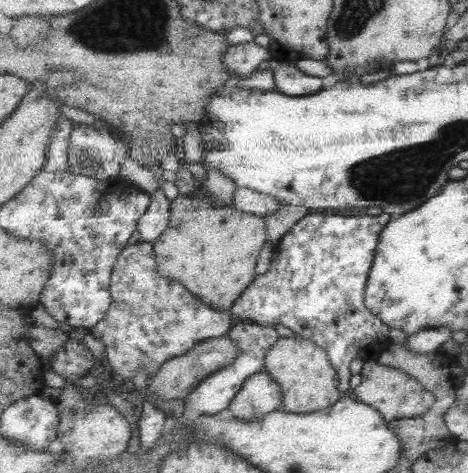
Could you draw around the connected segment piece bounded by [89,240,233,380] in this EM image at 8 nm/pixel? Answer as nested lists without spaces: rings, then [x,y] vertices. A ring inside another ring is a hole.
[[[138,240],[125,247],[112,275],[113,304],[105,319],[89,330],[105,343],[106,357],[117,380],[123,377],[133,380],[145,370],[148,378],[153,378],[167,360],[183,356],[197,344],[232,331],[231,310],[217,310],[205,304],[183,284],[161,278],[156,269],[154,243]]]

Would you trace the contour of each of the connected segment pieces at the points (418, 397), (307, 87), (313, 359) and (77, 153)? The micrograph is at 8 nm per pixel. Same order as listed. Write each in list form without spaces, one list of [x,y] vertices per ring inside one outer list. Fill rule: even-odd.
[[[367,361],[361,374],[362,381],[351,393],[358,401],[373,405],[388,422],[397,419],[421,417],[437,403],[433,392],[417,379],[393,367],[382,365],[378,361]]]
[[[273,58],[270,69],[274,74],[275,90],[287,96],[309,96],[323,91],[323,77],[304,74],[291,63]]]
[[[301,336],[280,337],[268,352],[264,371],[281,384],[284,393],[282,407],[287,412],[317,412],[333,406],[345,395],[340,390],[341,378],[329,360],[328,351]]]
[[[75,125],[69,136],[69,168],[67,171],[93,177],[97,180],[105,180],[117,177],[123,167],[123,161],[132,154],[129,138],[115,138],[111,132],[105,129],[95,128],[93,125]]]

